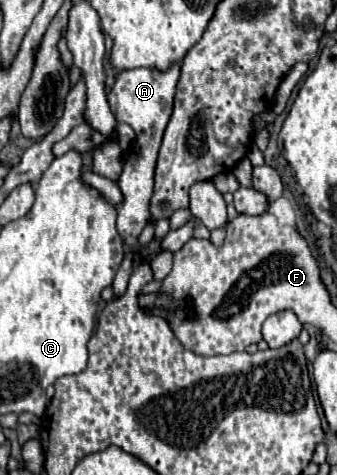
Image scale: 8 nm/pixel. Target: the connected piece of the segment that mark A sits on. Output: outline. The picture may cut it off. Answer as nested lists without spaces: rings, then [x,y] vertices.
[[[173,62],[167,70],[157,70],[157,68],[133,68],[133,70],[123,70],[111,90],[107,94],[109,106],[113,104],[113,114],[117,122],[129,124],[137,139],[127,153],[126,162],[123,167],[123,174],[119,176],[117,184],[125,194],[123,204],[117,206],[117,230],[123,238],[123,242],[131,248],[139,246],[139,234],[145,228],[145,224],[151,220],[151,210],[149,210],[149,200],[153,194],[153,170],[155,170],[155,156],[161,146],[161,138],[165,132],[165,126],[169,122],[171,110],[173,110],[173,96],[175,88],[179,82],[181,66]]]

